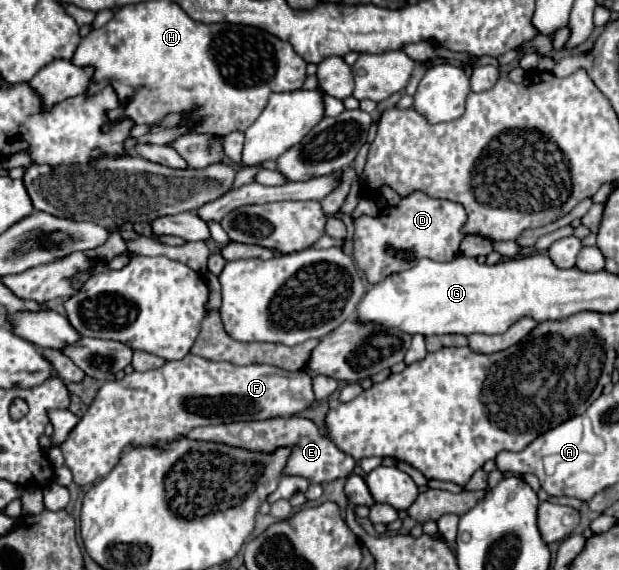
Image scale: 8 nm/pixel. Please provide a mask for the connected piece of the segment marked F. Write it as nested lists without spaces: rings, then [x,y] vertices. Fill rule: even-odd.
[[[187,354],[183,360],[167,362],[161,368],[147,372],[131,372],[121,380],[113,380],[101,386],[93,404],[73,428],[73,434],[61,444],[65,466],[73,474],[73,482],[79,486],[93,484],[105,478],[119,462],[125,446],[147,446],[155,442],[169,442],[177,436],[185,436],[197,426],[231,424],[237,420],[265,420],[275,416],[295,416],[313,404],[311,376],[305,372],[287,372],[277,366],[249,364],[235,366],[231,362],[209,362],[201,356]]]

